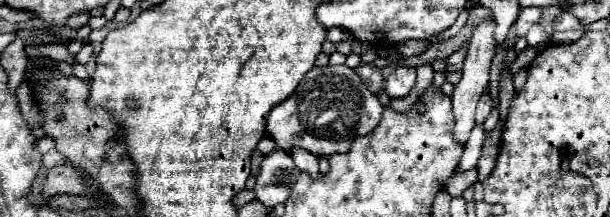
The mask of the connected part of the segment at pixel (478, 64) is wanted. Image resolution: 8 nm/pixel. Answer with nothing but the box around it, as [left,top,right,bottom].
[451,21,495,147]

